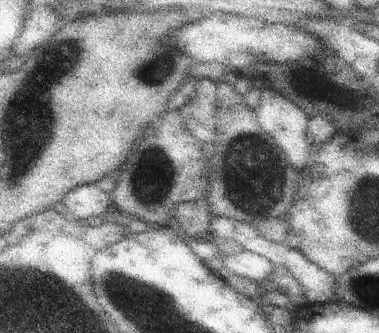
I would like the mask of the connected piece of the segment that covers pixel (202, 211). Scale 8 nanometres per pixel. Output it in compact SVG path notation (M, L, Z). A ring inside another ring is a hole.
M208 195L198 201L184 202L178 206L175 217L178 219L182 229L190 238L198 241L211 240L211 218Z

